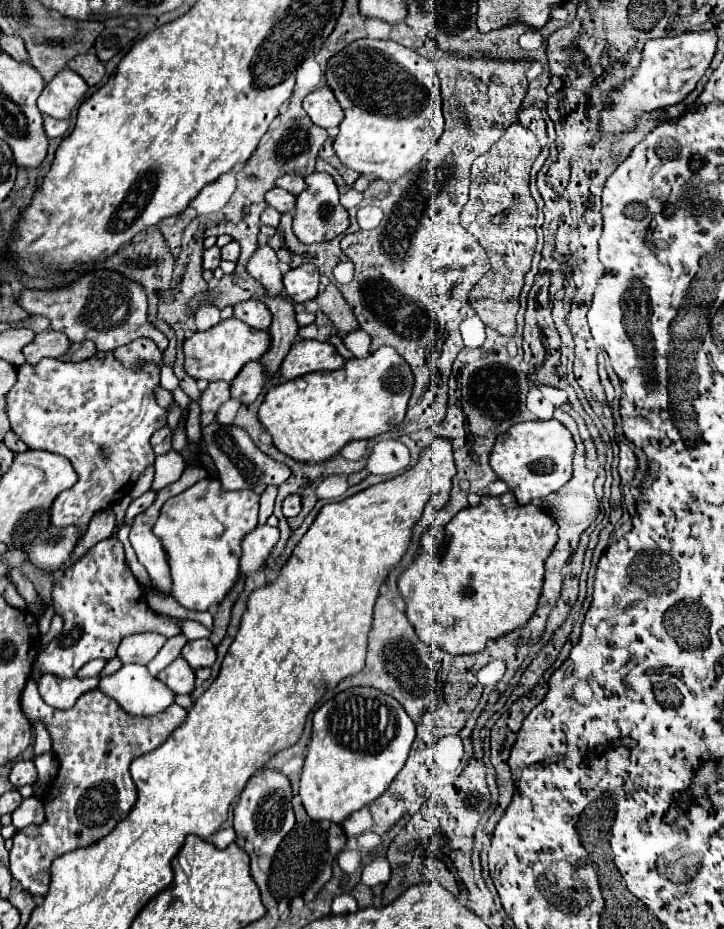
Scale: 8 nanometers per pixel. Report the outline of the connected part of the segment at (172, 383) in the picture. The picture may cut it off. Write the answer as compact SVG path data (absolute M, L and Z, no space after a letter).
M161 364L161 386L167 390L173 390L177 384L179 384L179 380L173 374L173 366Z

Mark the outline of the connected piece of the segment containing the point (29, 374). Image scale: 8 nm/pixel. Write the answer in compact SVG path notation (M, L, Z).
M97 352L83 362L59 362L45 358L39 364L19 366L19 376L11 392L7 394L7 412L11 428L29 446L47 452L61 454L71 460L79 480L69 490L61 492L51 504L51 524L57 528L75 524L87 530L95 512L109 508L125 490L137 482L143 470L155 462L149 438L155 430L167 424L167 410L155 402L153 388L159 384L159 364L145 364L139 370L125 368L115 360L113 352Z

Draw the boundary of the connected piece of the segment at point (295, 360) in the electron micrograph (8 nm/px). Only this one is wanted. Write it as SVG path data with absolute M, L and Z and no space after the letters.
M301 340L291 346L279 372L285 380L295 380L309 372L339 370L343 364L345 360L331 344L319 340Z

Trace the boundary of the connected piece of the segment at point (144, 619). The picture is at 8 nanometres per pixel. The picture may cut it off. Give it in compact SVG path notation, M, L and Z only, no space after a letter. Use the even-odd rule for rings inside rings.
M117 536L97 542L83 558L65 570L63 578L53 586L51 606L55 614L63 618L65 626L61 636L53 638L51 644L39 652L33 668L39 668L43 674L57 674L61 678L73 678L77 670L89 660L115 658L117 646L125 636L157 632L165 638L173 638L175 634L181 634L179 620L155 614L147 606L143 588L131 574L125 562L123 544Z

